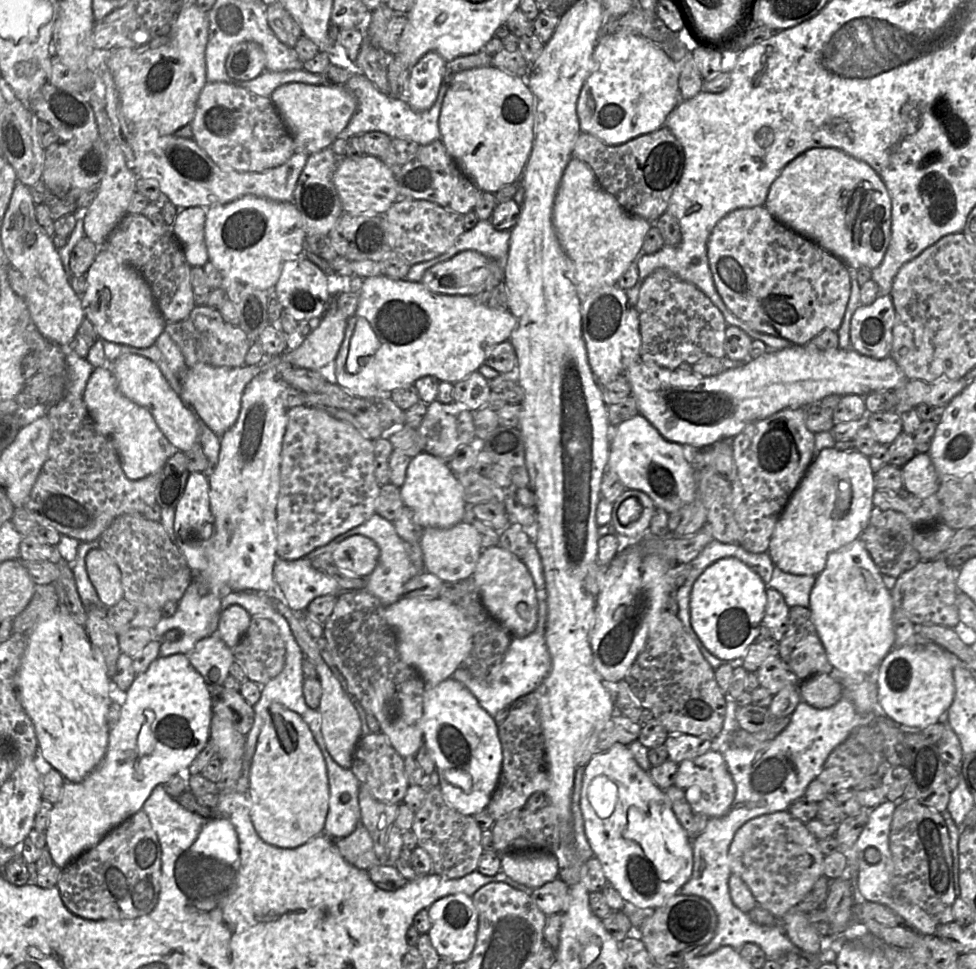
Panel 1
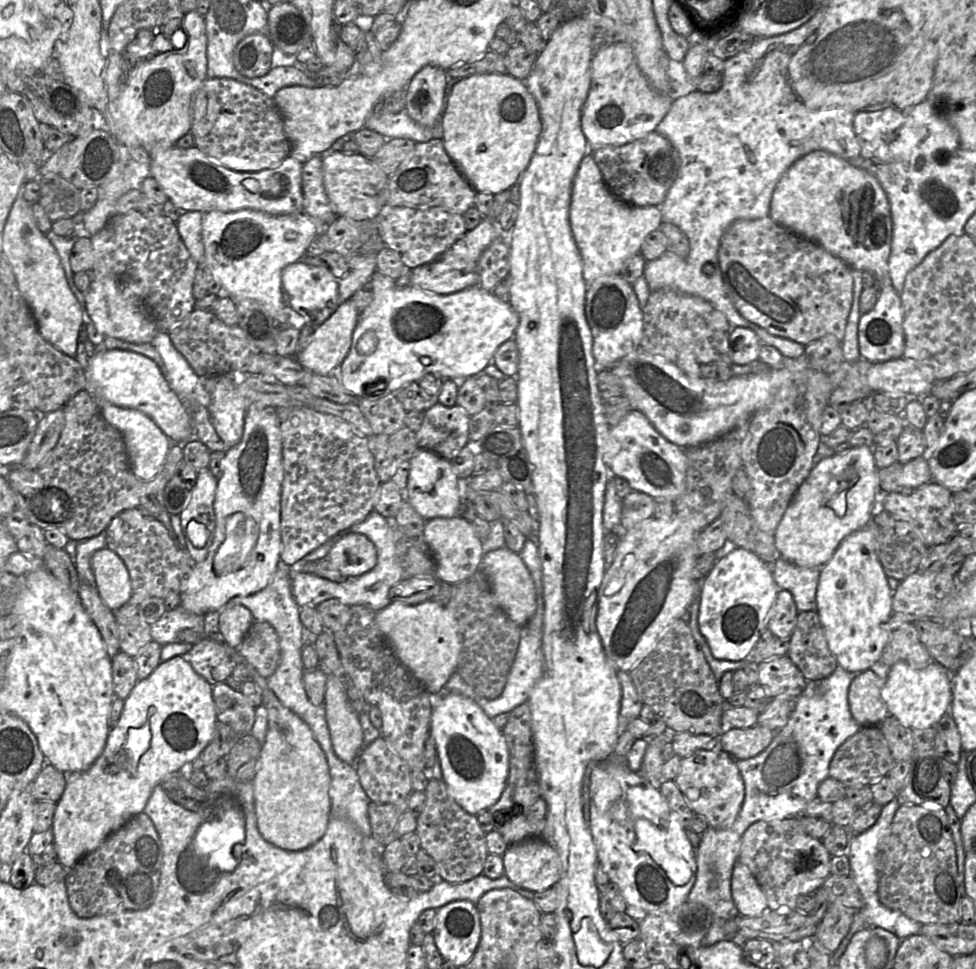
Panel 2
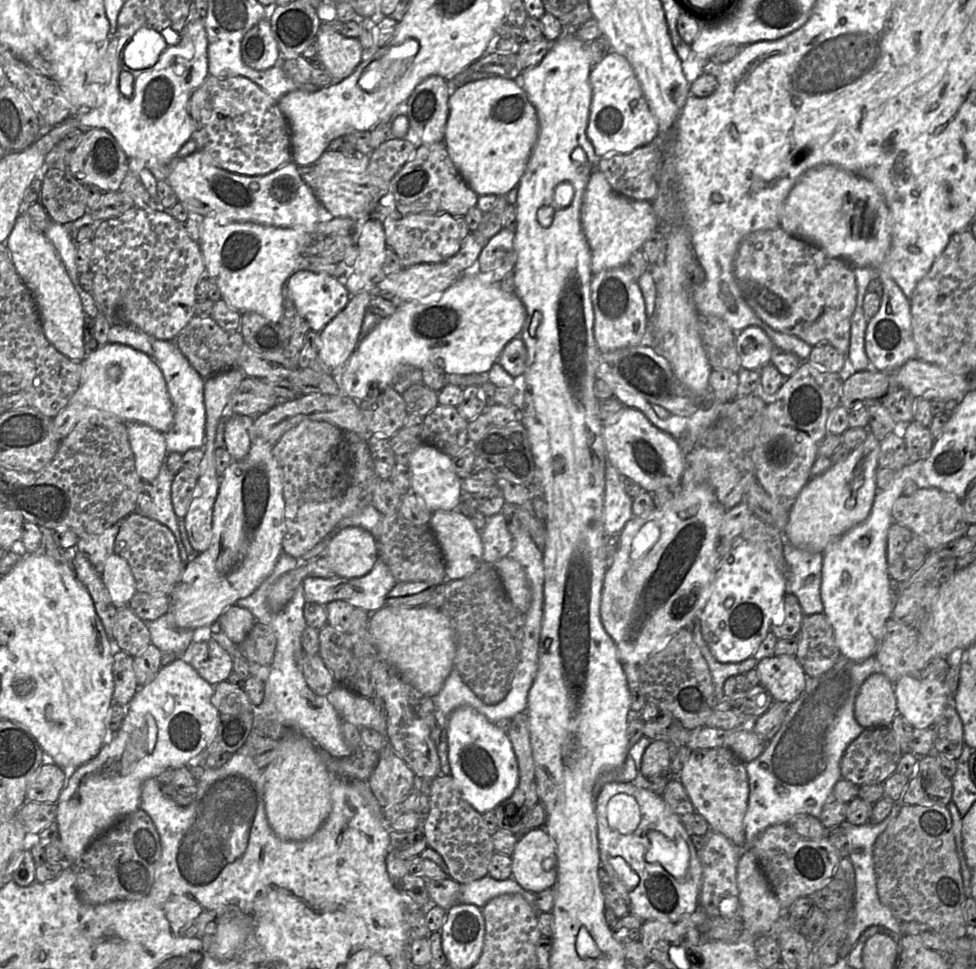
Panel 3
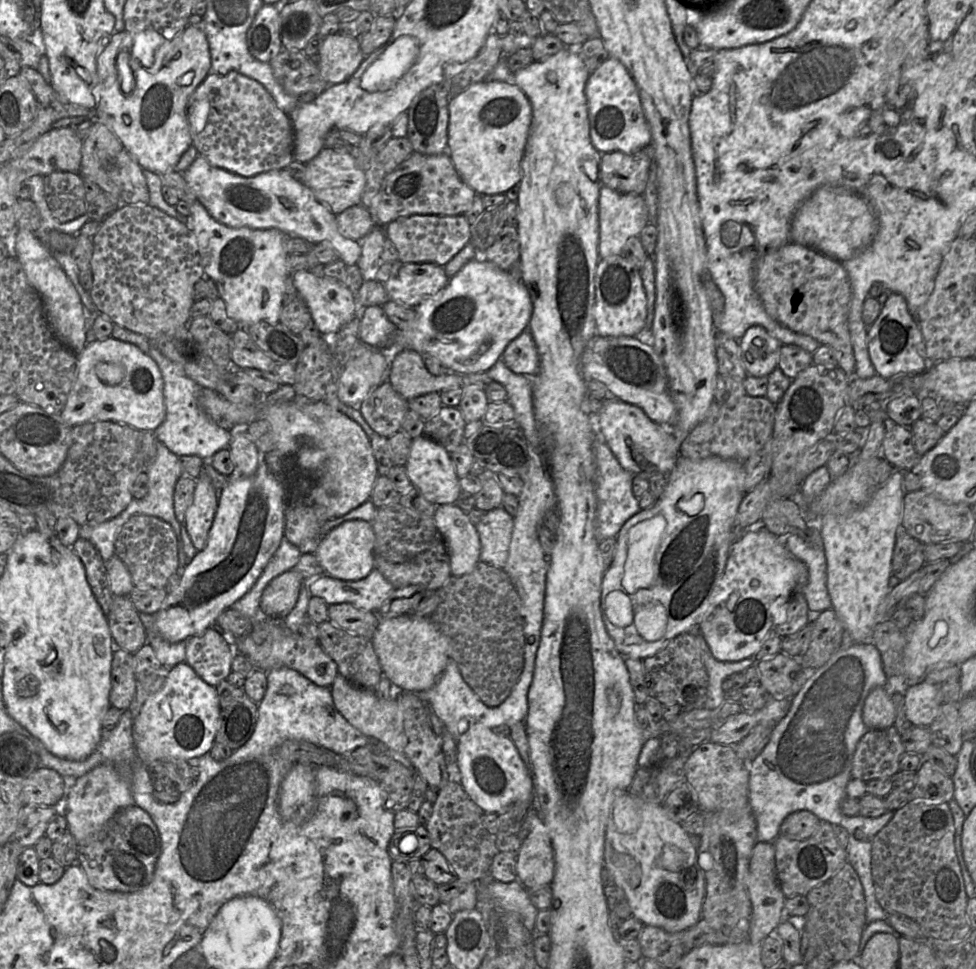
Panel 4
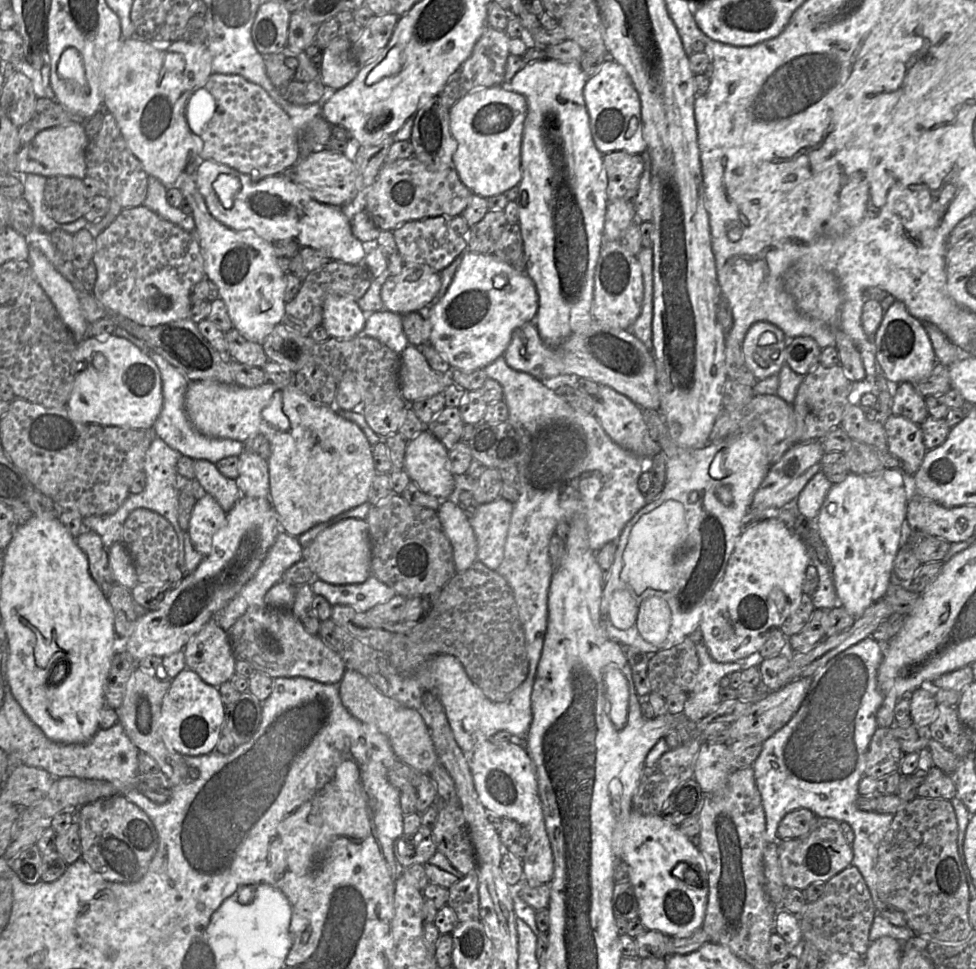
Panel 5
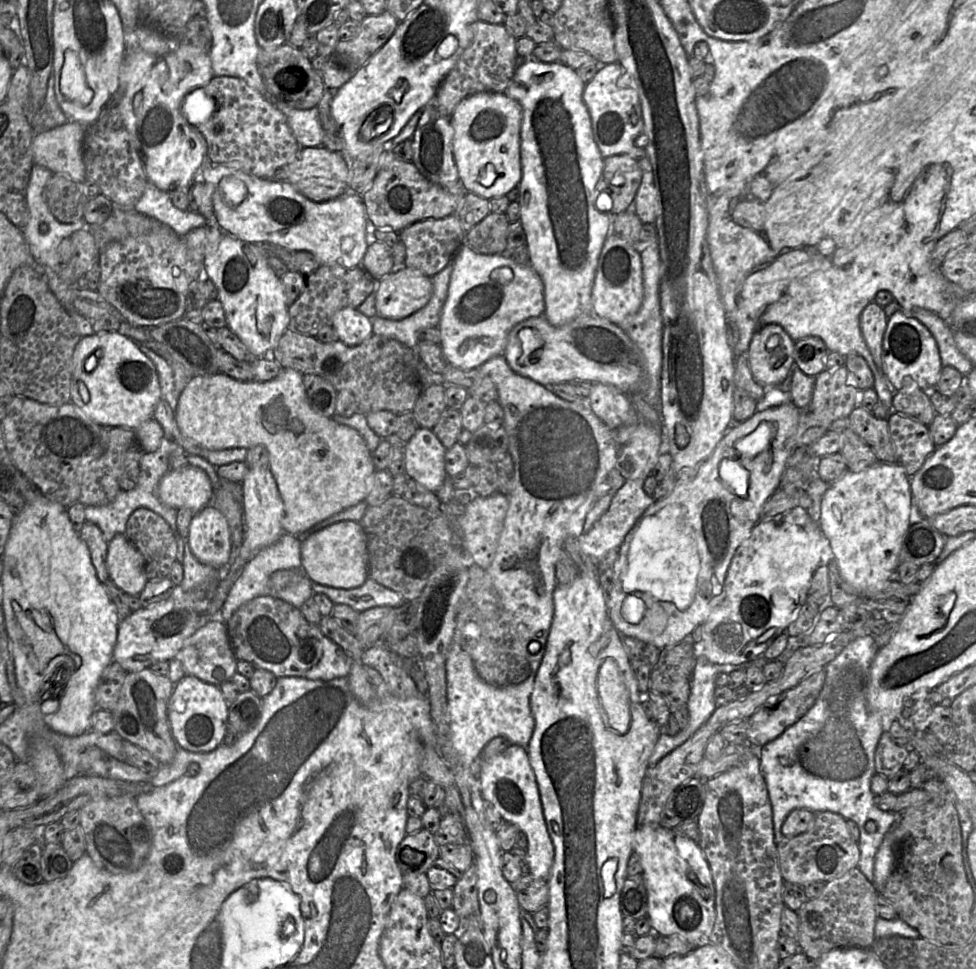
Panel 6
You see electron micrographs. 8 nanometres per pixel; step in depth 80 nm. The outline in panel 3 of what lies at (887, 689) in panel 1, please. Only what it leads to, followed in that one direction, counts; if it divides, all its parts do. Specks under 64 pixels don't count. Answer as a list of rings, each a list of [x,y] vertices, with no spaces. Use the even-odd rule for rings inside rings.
[[[906,675],[896,682],[894,692],[898,713],[902,714],[914,728],[918,729],[932,727],[951,703],[951,696],[949,696],[946,686],[946,676],[944,680],[936,677],[919,679]]]

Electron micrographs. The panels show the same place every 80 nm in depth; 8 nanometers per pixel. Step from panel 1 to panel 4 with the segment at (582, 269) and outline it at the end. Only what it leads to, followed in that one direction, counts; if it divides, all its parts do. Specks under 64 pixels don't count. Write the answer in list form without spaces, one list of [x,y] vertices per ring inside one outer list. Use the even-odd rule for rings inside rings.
[[[601,186],[598,201],[600,258],[622,255],[630,237],[639,236],[649,223],[642,195],[617,192]]]

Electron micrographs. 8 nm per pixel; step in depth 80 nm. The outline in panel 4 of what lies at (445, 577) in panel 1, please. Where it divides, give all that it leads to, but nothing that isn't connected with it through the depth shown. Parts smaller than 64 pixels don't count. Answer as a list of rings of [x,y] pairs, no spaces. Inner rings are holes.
[[[441,504],[433,518],[448,548],[451,576],[470,573],[480,561],[481,543],[467,513],[457,504]]]

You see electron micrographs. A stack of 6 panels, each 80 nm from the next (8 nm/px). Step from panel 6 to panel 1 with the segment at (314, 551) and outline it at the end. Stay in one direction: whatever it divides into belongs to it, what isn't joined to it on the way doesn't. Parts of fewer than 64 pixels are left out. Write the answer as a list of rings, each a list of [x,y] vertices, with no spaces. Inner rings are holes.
[[[352,535],[336,545],[333,563],[340,570],[367,578],[377,566],[380,550],[376,543],[364,535]]]

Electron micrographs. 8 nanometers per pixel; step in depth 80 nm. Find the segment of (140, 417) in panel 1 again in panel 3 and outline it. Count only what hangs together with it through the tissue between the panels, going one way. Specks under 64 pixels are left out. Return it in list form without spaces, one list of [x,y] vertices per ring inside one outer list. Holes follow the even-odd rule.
[[[126,422],[135,467],[142,481],[151,483],[158,475],[168,453],[164,434],[142,423]]]

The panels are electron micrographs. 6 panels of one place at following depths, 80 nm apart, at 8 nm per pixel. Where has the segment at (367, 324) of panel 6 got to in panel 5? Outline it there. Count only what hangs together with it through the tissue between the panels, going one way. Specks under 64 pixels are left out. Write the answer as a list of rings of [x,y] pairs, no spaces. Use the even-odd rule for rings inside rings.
[[[330,294],[324,300],[322,325],[330,337],[352,339],[363,334],[366,319],[367,314],[351,298]]]

